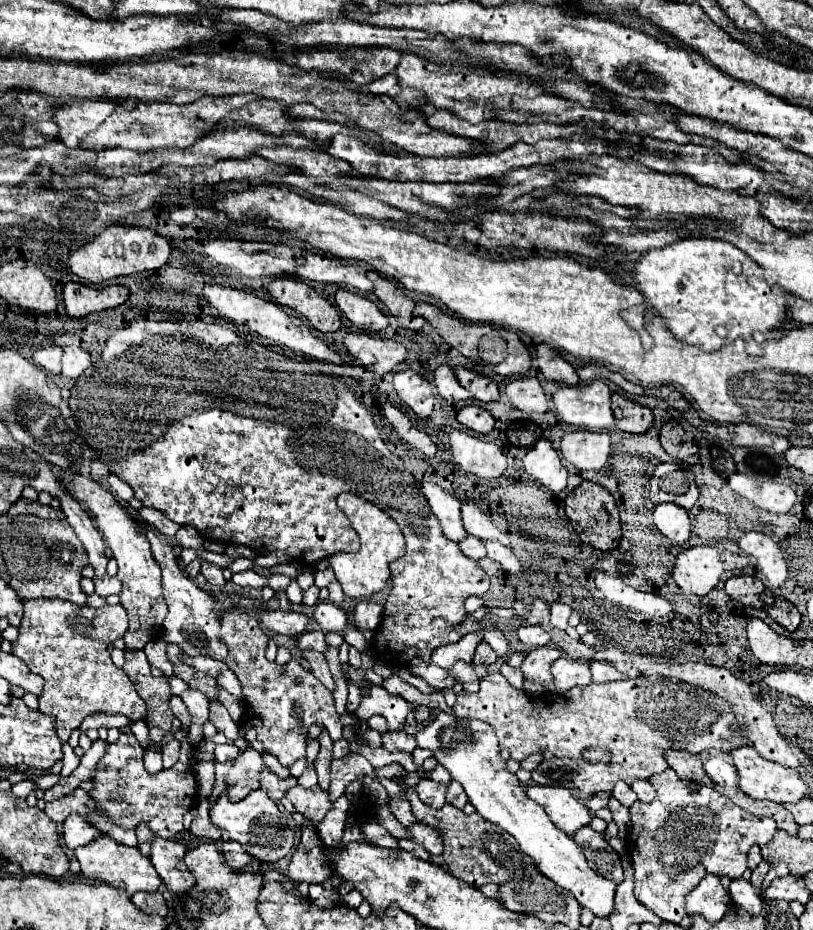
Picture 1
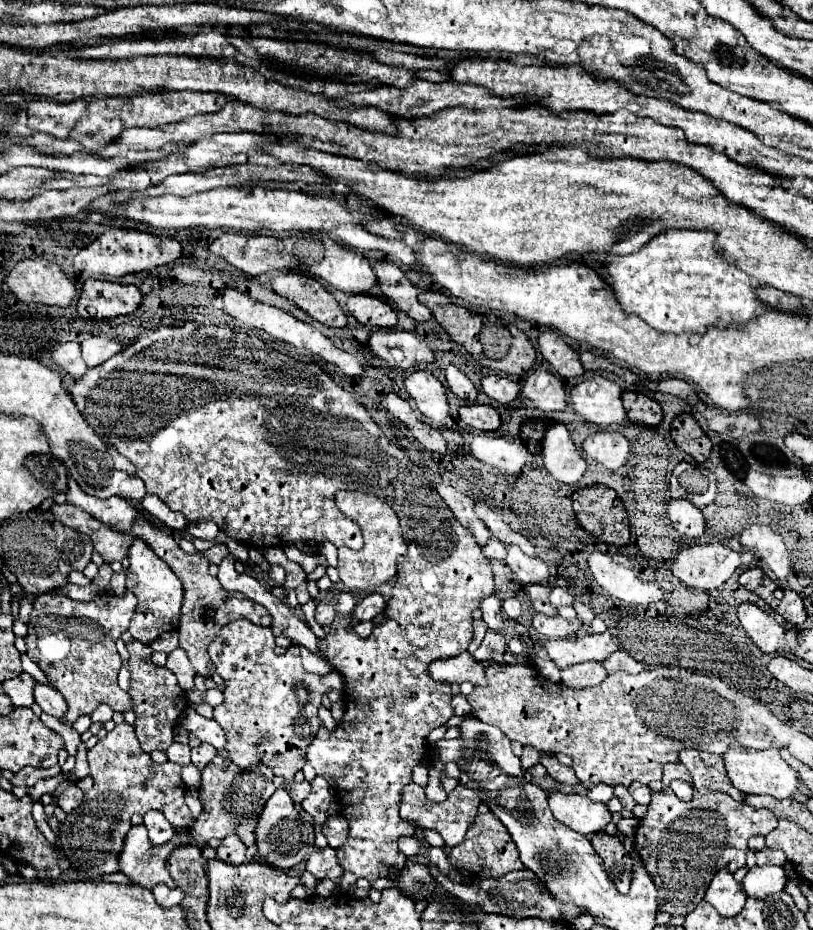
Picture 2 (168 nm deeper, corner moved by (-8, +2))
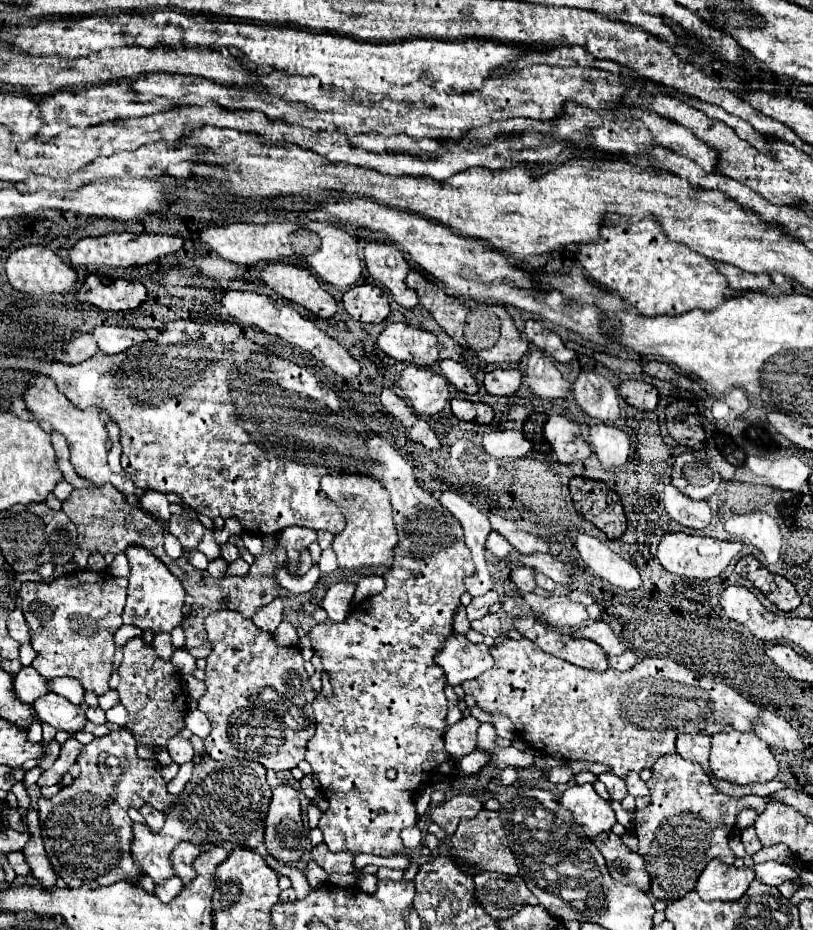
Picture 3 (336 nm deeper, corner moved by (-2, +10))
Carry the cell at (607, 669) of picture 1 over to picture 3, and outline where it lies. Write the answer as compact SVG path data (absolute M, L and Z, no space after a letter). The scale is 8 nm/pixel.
M626 651L624 655L618 655L618 657L610 657L608 659L610 667L618 669L618 671L630 671L634 665L636 665L636 655L632 651Z

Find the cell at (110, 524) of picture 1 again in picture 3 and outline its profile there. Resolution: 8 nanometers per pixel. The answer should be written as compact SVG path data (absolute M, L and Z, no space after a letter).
M132 547L126 551L126 557L130 561L130 585L128 585L128 599L124 607L124 623L138 625L140 629L152 629L152 631L166 631L170 633L174 627L180 627L184 621L184 597L186 591L180 585L180 581L168 571L168 567L162 561L156 561L152 553Z

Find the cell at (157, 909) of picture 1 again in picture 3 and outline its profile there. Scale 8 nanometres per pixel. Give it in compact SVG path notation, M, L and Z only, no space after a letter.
M170 877L170 879L166 879L166 881L162 881L162 883L158 883L156 885L156 889L154 889L154 893L160 897L160 901L164 901L164 903L168 903L170 899L174 899L178 893L180 893L180 889L182 889L182 879L180 877Z

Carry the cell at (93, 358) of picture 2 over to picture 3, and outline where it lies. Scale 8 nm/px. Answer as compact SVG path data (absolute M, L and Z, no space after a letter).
M98 327L94 329L94 339L98 341L98 347L108 353L108 355L116 355L122 353L126 349L130 349L132 345L138 345L142 341L148 339L144 329L134 329L134 327Z

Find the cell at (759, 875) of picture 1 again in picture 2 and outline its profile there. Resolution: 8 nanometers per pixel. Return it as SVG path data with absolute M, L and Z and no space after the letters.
M762 849L756 853L756 865L784 865L786 855L776 849Z

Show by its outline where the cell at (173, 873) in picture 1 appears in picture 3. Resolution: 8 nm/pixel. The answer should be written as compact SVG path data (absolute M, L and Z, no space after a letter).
M180 843L172 855L170 855L170 863L176 871L176 875L180 875L180 879L184 881L184 885L188 881L194 879L194 869L192 869L192 863L194 859L204 851L204 847L198 847L198 845L188 845L188 843Z

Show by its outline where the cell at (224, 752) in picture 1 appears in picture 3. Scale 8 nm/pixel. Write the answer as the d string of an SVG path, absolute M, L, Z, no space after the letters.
M198 709L186 713L186 727L194 735L198 735L200 739L204 739L210 733L210 721L208 721L208 717L202 711L198 711Z

